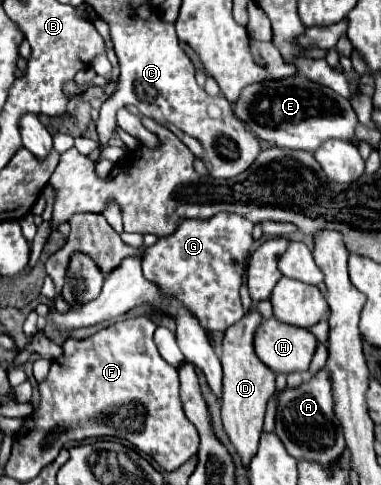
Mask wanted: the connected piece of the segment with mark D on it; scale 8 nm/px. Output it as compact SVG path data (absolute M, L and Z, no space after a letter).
M257 309L247 311L241 321L231 325L225 331L223 339L223 355L221 355L221 365L223 365L223 393L221 393L221 417L225 431L233 445L237 447L241 459L245 465L249 465L251 457L257 451L257 441L259 433L263 429L263 415L265 415L265 405L267 399L275 393L275 373L259 361L253 349L253 337L257 331L257 325L261 325L263 317Z

